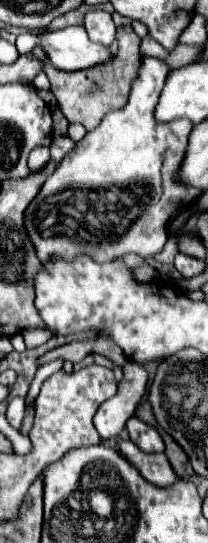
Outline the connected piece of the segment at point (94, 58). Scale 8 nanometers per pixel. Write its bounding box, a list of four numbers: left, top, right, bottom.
[16,26,112,70]

